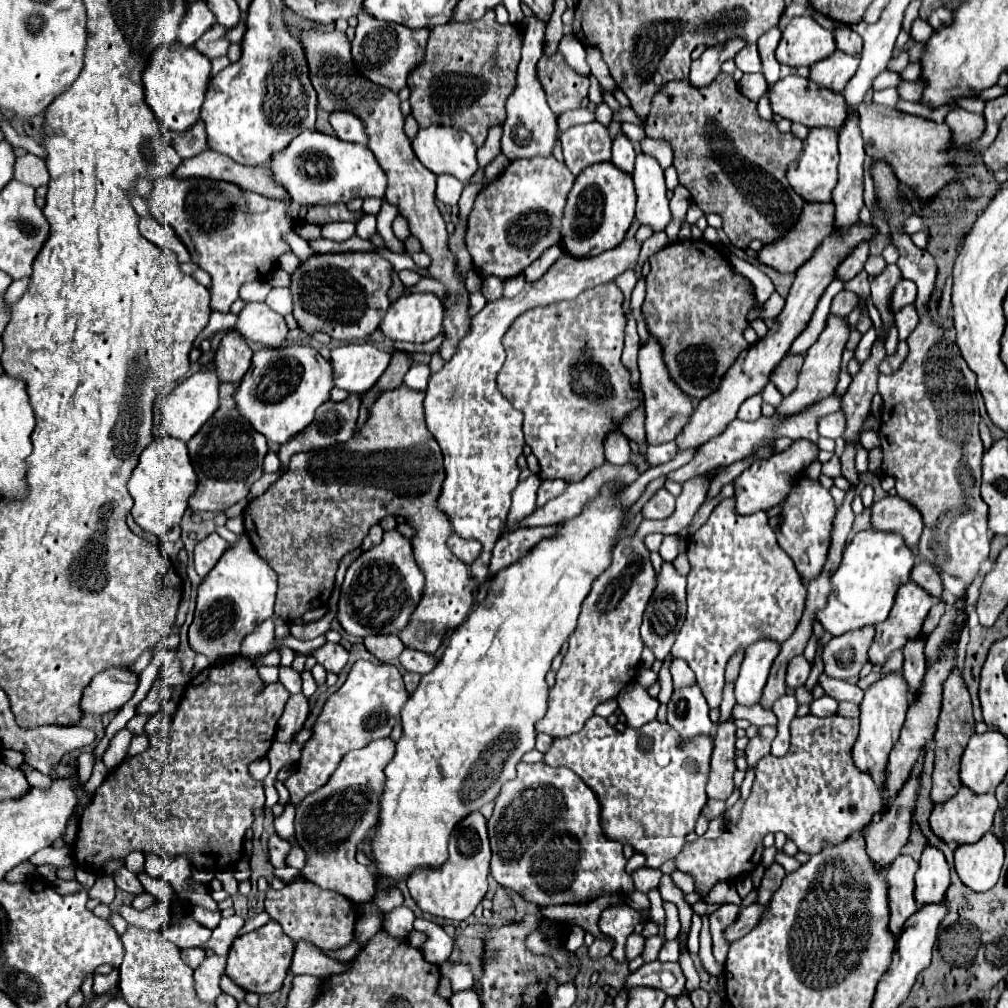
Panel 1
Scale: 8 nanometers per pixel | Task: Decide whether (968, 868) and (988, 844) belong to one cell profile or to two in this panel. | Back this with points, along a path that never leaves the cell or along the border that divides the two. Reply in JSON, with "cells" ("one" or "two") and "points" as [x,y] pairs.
{"cells":"one","points":[[969,864]]}

